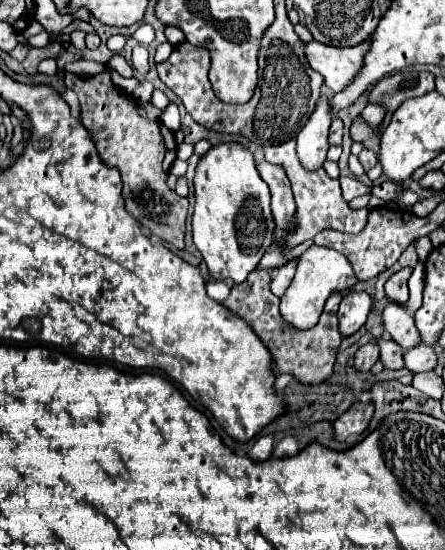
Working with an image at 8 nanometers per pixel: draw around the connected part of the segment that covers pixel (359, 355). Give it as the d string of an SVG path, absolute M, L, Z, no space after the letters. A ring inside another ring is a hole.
M372 343L360 347L354 355L354 367L356 367L356 371L362 371L362 373L370 371L370 367L376 361L378 361L378 345L372 345Z

